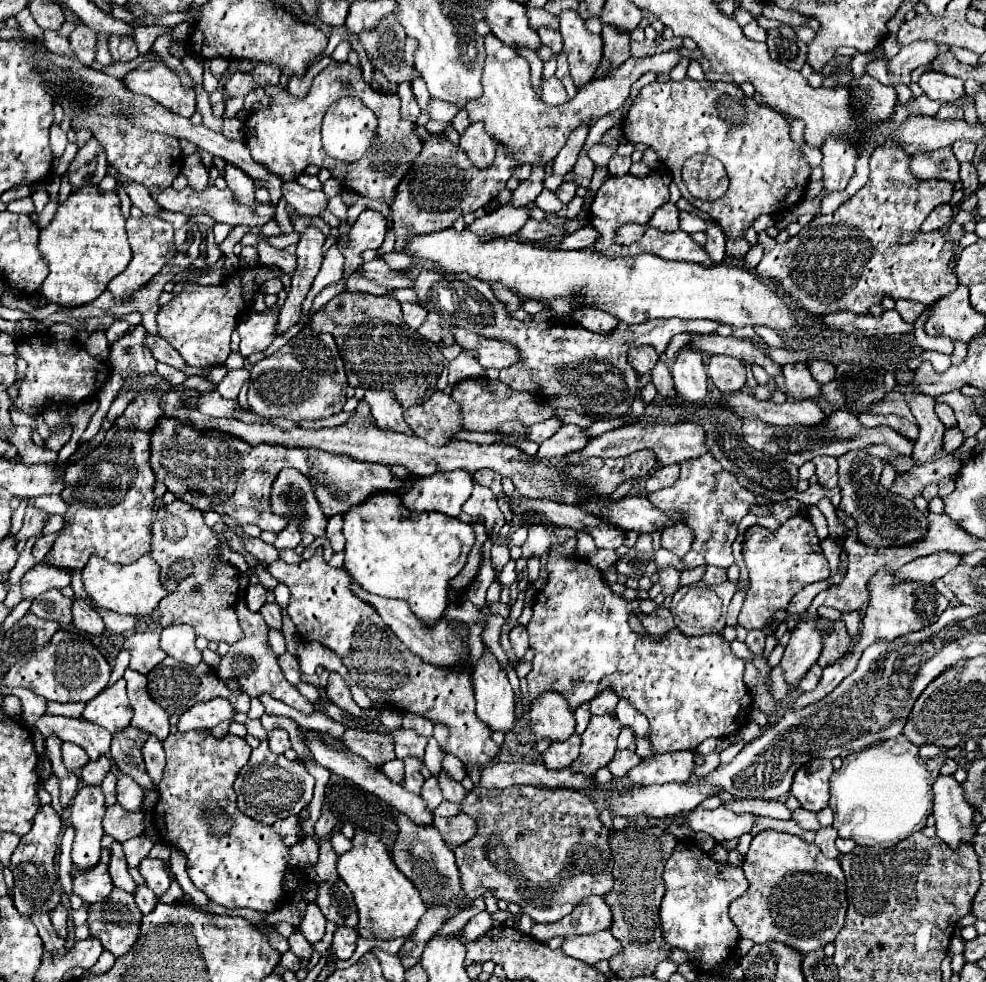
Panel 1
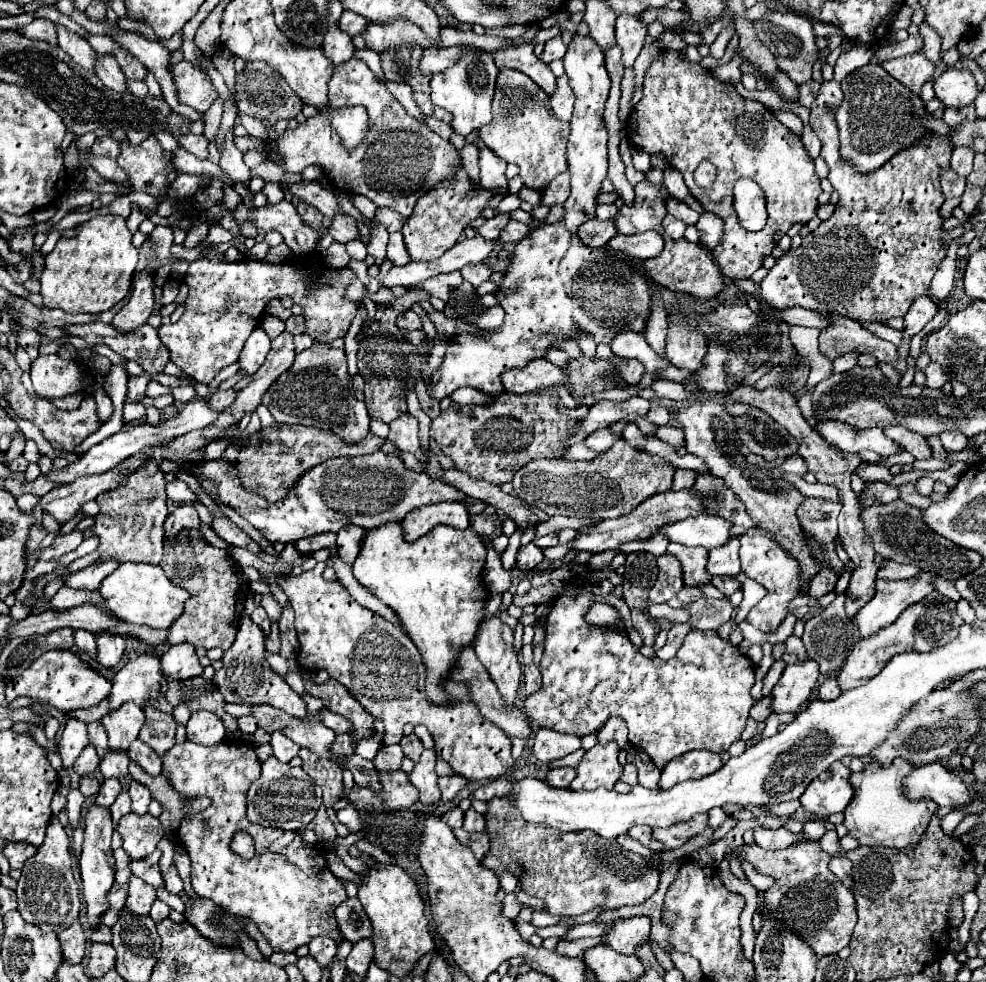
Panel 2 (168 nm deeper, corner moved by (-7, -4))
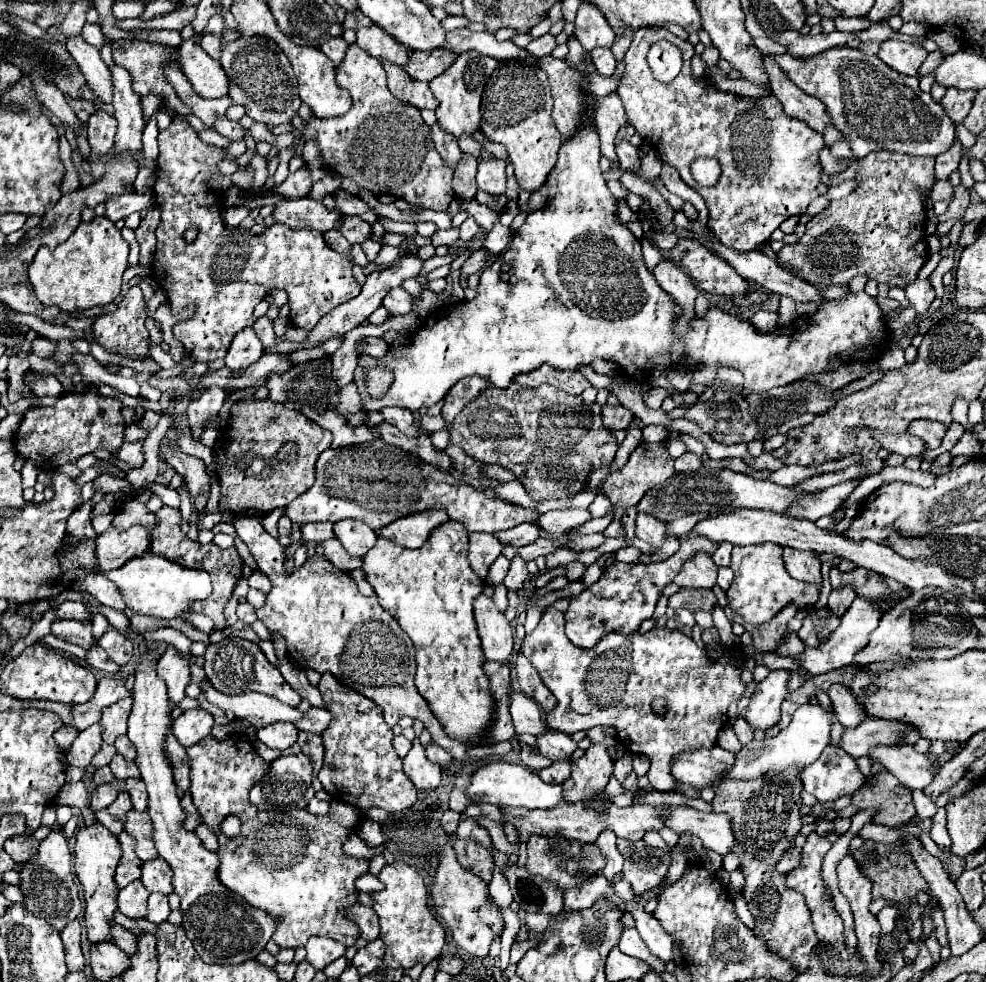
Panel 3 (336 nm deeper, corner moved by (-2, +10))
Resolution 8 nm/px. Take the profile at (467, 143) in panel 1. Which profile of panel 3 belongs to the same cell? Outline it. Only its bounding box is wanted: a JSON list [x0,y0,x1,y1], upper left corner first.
[477,158,505,194]

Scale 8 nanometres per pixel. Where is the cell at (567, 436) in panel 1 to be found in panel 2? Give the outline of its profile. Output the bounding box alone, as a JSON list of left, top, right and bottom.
[584,428,620,452]

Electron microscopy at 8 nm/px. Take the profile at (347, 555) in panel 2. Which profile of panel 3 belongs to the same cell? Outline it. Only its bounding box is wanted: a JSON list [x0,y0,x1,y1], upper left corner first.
[335,518,377,558]

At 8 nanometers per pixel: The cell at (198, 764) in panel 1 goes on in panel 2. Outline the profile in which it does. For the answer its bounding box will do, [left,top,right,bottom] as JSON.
[162,744,348,952]

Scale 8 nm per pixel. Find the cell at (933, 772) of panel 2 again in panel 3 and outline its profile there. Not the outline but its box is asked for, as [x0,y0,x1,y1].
[869,746,937,790]

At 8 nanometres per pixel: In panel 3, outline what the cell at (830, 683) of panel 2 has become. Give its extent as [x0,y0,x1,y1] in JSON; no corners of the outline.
[829,684,865,728]

